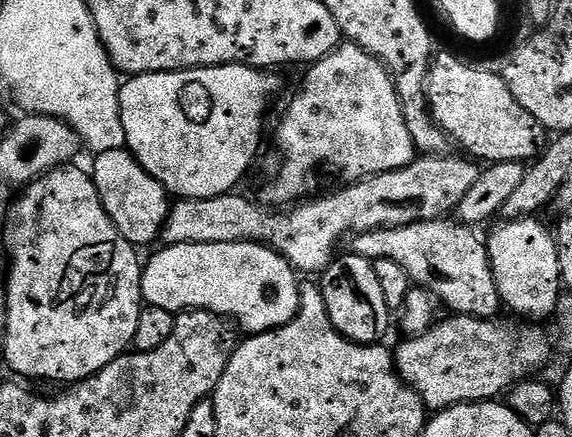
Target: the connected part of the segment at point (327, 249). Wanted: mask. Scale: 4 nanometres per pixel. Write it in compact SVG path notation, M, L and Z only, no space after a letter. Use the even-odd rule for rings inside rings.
M450 155L417 157L401 169L343 185L336 195L312 198L290 209L268 209L258 202L250 203L240 193L208 199L179 199L170 204L161 239L169 247L182 243L265 243L287 258L296 272L318 276L337 257L342 239L347 241L377 229L450 216L465 193L477 185L481 174L478 162L467 157L453 159Z

